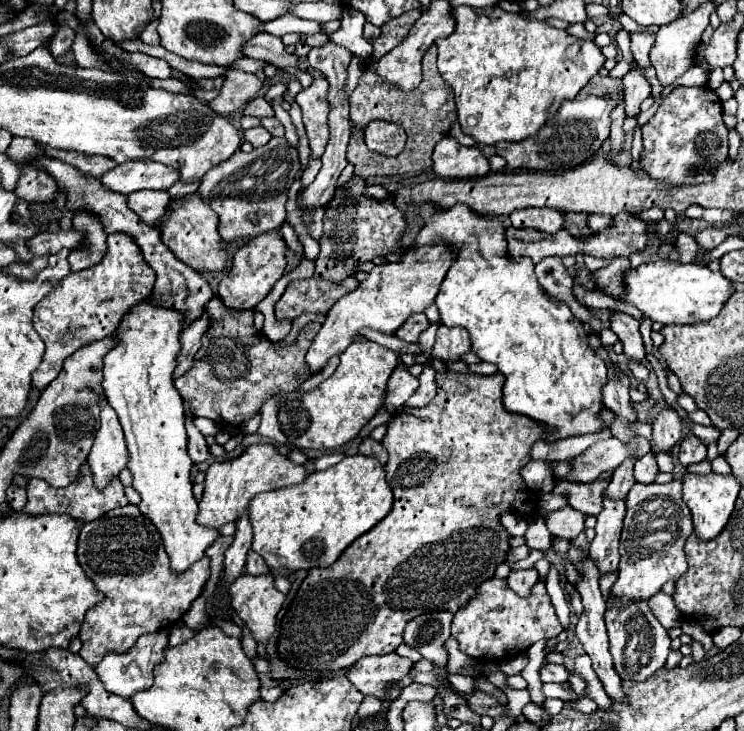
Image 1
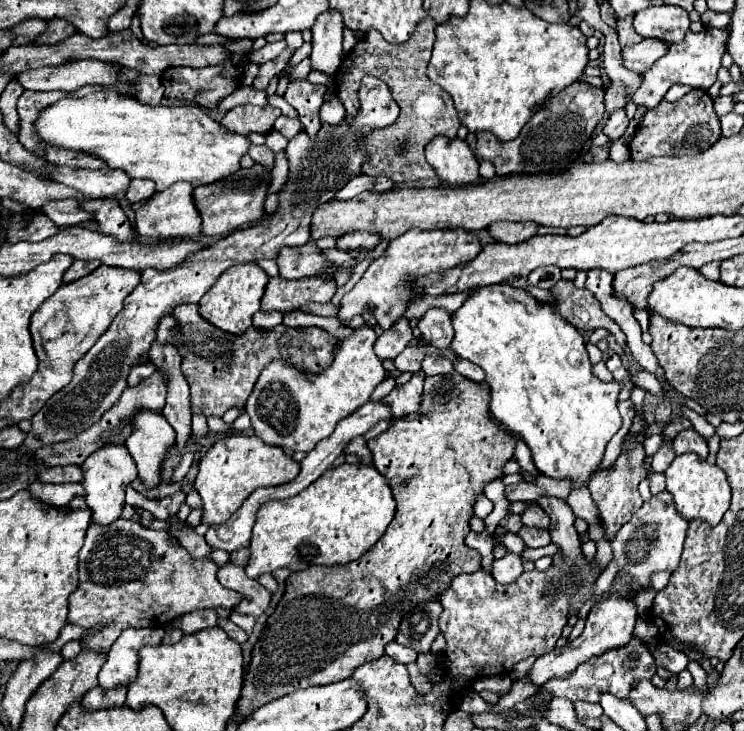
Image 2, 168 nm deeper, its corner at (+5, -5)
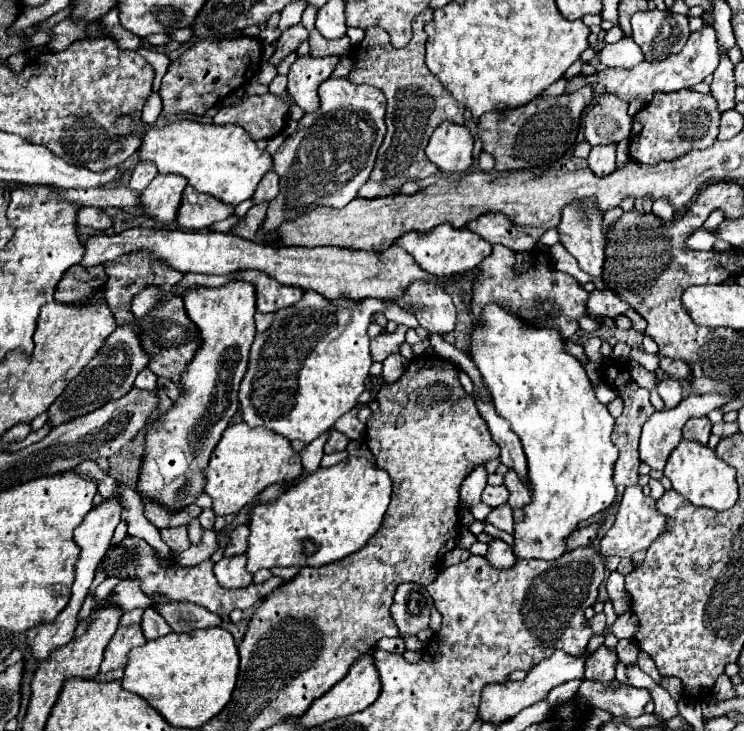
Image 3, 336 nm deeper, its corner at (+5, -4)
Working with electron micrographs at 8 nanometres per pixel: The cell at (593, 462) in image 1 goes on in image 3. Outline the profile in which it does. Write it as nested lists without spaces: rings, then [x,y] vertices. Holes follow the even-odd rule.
[[[486,486],[482,492],[482,502],[496,508],[508,500],[508,490],[504,486]]]

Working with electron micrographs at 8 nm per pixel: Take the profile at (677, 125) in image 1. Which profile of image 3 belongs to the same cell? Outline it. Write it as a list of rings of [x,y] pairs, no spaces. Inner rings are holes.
[[[684,88],[676,92],[658,92],[652,100],[634,116],[630,132],[630,156],[640,164],[658,164],[676,160],[690,150],[708,148],[718,134],[720,112],[716,100],[710,94]]]

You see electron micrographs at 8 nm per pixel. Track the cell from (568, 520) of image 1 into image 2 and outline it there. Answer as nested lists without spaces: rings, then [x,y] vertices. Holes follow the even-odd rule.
[[[538,505],[528,507],[528,509],[524,511],[524,515],[522,515],[522,521],[524,521],[524,525],[528,525],[528,527],[538,527],[538,529],[548,529],[548,527],[550,527],[550,517],[548,517],[546,511],[544,511],[542,507],[538,507]]]

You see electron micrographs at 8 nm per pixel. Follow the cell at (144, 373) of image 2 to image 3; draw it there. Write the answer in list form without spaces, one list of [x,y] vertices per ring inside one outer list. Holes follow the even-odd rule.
[[[144,368],[144,370],[137,375],[134,386],[140,389],[154,390],[157,388],[157,379],[156,374],[152,374],[152,370]]]

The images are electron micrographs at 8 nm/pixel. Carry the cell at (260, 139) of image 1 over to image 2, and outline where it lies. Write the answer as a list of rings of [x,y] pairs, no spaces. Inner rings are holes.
[[[250,145],[248,155],[266,167],[274,167],[274,153],[266,145]]]

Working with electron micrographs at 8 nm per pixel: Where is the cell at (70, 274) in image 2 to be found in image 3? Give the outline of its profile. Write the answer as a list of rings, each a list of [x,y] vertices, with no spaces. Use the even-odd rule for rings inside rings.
[[[78,264],[72,270],[68,270],[68,274],[64,274],[54,298],[62,304],[84,304],[104,288],[106,280],[108,278],[102,266],[84,268]]]

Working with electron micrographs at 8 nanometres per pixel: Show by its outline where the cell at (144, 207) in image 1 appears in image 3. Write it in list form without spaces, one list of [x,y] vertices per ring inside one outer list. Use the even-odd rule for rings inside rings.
[[[140,162],[138,166],[136,166],[136,170],[132,172],[132,180],[130,180],[130,186],[132,186],[132,190],[136,190],[136,192],[142,192],[154,178],[156,178],[156,174],[158,174],[158,170],[156,170],[156,164],[152,164],[152,162]]]

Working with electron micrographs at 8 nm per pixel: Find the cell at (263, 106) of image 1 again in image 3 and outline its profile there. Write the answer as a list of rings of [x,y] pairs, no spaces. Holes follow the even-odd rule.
[[[284,92],[282,96],[276,94],[262,94],[262,96],[246,96],[232,106],[224,106],[212,118],[214,124],[236,124],[248,130],[252,140],[272,138],[280,134],[288,120],[288,110],[294,104],[292,96]]]

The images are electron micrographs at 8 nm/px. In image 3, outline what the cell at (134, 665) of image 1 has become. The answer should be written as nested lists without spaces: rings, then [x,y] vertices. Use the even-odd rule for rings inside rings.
[[[140,624],[130,626],[118,626],[112,640],[108,642],[108,648],[104,650],[104,660],[100,664],[100,672],[106,674],[110,670],[118,670],[126,666],[128,652],[136,646],[142,646],[146,642]]]

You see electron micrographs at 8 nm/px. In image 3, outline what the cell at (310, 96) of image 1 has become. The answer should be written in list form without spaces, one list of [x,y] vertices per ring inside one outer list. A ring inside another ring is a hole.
[[[308,54],[308,56],[298,56],[296,62],[290,66],[288,92],[304,112],[316,110],[318,106],[316,90],[326,78],[330,78],[338,62],[340,62],[338,56],[314,58]]]

